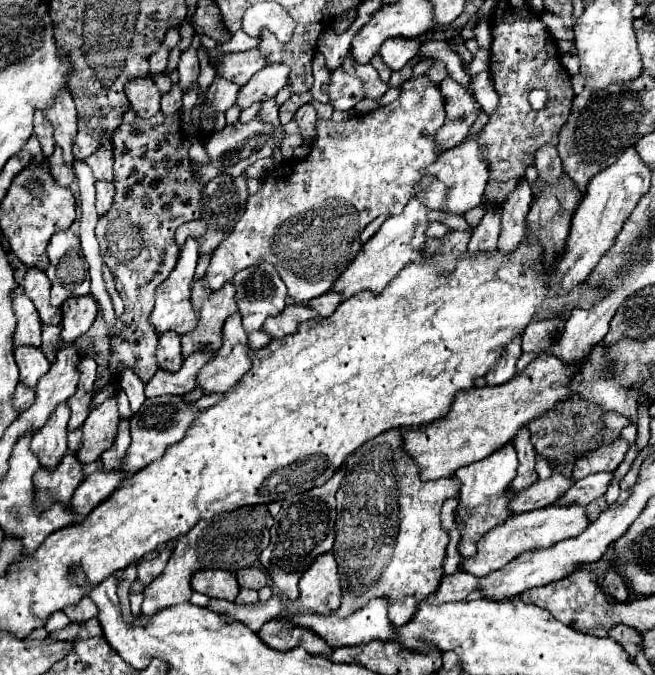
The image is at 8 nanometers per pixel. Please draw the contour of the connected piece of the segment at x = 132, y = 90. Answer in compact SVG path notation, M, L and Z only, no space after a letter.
M141 77L141 79L129 81L125 85L125 93L127 93L127 99L131 103L131 109L139 117L153 117L159 111L161 91L155 85L153 77Z

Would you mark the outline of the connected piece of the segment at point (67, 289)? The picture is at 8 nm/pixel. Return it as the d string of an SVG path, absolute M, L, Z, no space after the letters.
M73 229L57 231L49 241L49 269L45 271L51 281L51 305L61 307L65 299L79 297L91 291L89 267L81 253L79 237Z

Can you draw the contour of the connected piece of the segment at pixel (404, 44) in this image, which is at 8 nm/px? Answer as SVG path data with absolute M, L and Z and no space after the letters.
M387 39L381 49L379 49L379 55L383 57L383 63L389 67L389 69L401 69L409 59L417 57L417 51L419 51L419 45L421 41L419 39Z

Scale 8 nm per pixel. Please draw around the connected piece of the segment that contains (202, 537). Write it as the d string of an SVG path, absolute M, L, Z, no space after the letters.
M245 505L235 511L219 513L211 519L199 521L187 535L177 539L177 547L163 569L163 573L147 585L143 591L145 599L141 605L143 621L159 609L165 609L167 605L189 601L191 597L191 575L201 569L227 569L231 573L259 565L259 553L267 547L269 541L269 529L273 525L273 515L269 513L267 505Z

